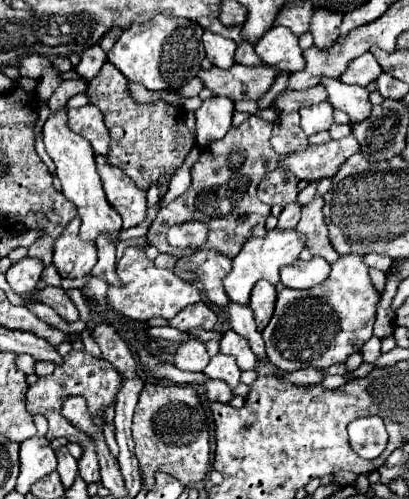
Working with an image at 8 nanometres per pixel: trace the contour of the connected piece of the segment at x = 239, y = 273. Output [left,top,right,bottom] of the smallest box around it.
[223,227,307,303]

